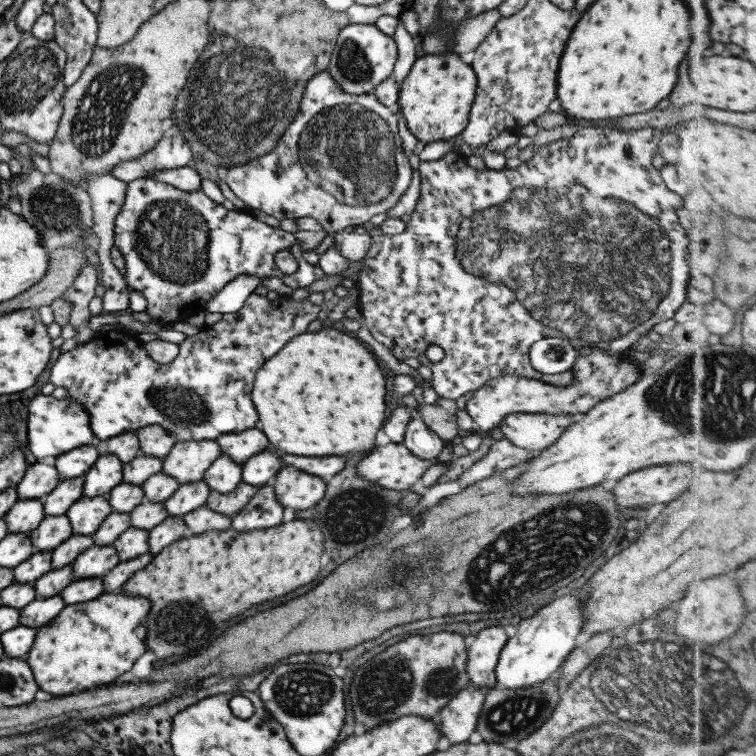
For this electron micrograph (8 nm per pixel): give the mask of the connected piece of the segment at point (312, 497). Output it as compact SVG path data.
M293 466L279 468L271 481L273 494L283 508L305 510L315 506L325 492L325 482Z

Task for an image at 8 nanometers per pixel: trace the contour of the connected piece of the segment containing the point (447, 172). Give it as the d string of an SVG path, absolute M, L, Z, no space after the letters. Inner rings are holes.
M606 126L578 127L571 138L535 147L532 157L515 168L485 169L483 172L469 167L466 159L457 150L449 151L437 160L419 161L419 197L409 222L405 224L400 235L382 233L370 237L370 246L362 258L364 268L359 271L354 287L359 293L358 310L362 316L362 324L379 344L389 348L391 356L396 359L416 358L420 365L427 366L431 371L431 388L438 398L449 400L455 400L465 393L470 394L481 388L485 382L505 374L553 384L559 388L569 386L573 382L571 369L559 374L541 374L530 365L529 347L542 338L567 338L575 349L577 345L581 346L584 343L587 347L607 352L609 356L619 355L619 352L628 350L631 344L637 342L640 336L646 335L654 324L669 320L673 312L686 302L685 286L691 271L688 261L688 236L677 215L677 211L683 207L683 198L667 189L658 170L651 165L651 158L657 153L661 134L659 130L611 130L609 136ZM607 140L617 140L615 154L607 154ZM429 344L436 344L443 349L444 356L437 363L430 362L424 355Z

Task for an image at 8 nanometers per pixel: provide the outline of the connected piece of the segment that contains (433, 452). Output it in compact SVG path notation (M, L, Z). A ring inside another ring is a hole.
M415 416L407 421L400 444L421 460L441 459L446 452L444 441Z

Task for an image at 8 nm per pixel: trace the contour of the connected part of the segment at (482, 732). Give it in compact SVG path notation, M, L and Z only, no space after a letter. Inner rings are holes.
M555 674L548 680L543 680L539 684L533 684L529 688L517 688L517 690L503 689L496 687L486 690L477 717L477 734L483 738L483 742L499 742L505 748L513 748L517 740L523 740L527 734L537 730L545 719L551 715L553 709L561 700L562 688L557 684L558 676Z

